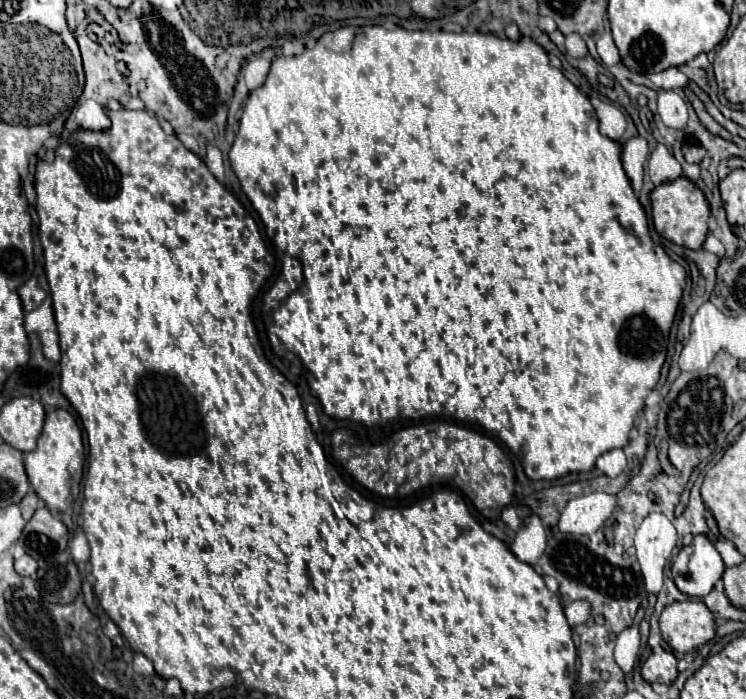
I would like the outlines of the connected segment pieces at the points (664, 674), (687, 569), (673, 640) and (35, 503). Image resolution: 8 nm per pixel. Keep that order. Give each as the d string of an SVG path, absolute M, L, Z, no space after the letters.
M653 653L643 665L641 675L649 683L673 683L677 677L677 659L673 653Z
M695 535L671 565L675 585L689 597L705 597L721 579L723 571L725 563L707 535Z
M703 601L671 603L659 621L663 639L679 653L695 651L715 637L715 617Z
M29 491L29 493L25 495L25 499L19 503L19 507L21 507L23 519L29 519L29 517L35 513L35 509L39 507L39 497L37 497L37 493L35 493L35 491Z

